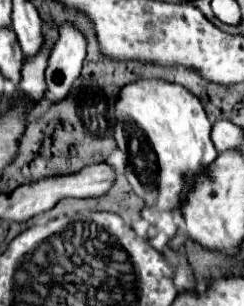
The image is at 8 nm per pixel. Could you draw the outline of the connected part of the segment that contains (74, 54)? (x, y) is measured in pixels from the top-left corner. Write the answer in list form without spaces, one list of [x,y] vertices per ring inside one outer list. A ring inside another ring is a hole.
[[[64,25],[60,29],[58,41],[50,51],[48,67],[44,71],[48,93],[54,101],[68,99],[74,81],[80,77],[84,57],[86,57],[86,43],[82,33],[70,25]]]

